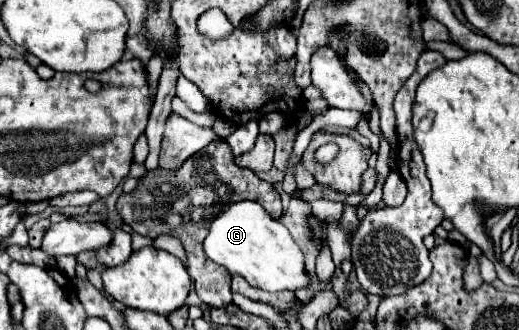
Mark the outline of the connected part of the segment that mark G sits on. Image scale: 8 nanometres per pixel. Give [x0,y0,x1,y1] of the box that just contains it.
[205,200,311,292]

